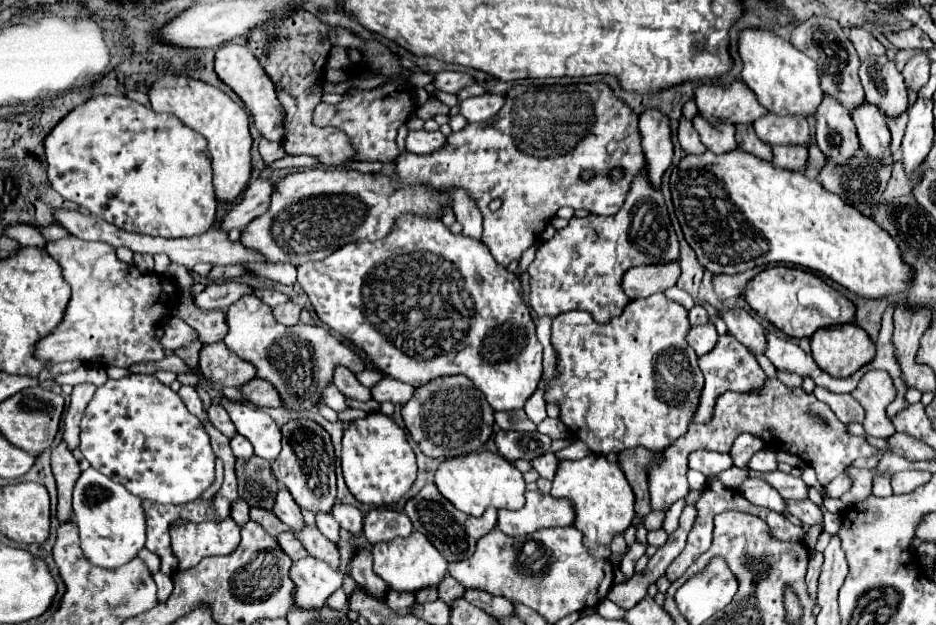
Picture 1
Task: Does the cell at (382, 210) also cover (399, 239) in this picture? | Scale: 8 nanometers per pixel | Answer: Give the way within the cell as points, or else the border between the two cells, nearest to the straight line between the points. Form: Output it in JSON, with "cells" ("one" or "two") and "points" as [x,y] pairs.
{"cells":"two","points":[[341,248],[354,242],[377,242],[386,238],[396,229],[396,222],[403,215],[420,215],[421,217],[431,219],[442,219]]}

